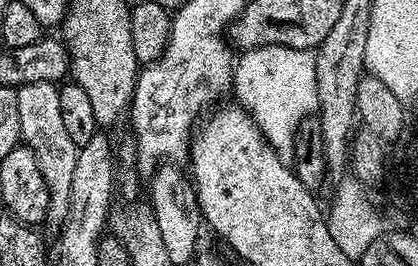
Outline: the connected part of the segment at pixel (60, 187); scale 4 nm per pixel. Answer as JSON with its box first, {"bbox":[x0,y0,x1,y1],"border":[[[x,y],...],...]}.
{"bbox":[18,82,80,226],"border":[[[32,82],[18,89],[21,143],[30,148],[32,154],[36,154],[40,174],[50,191],[50,208],[46,211],[46,220],[54,223],[54,226],[61,226],[70,213],[70,191],[80,147],[72,142],[72,137],[65,130],[58,89],[58,84],[48,82]]]}

